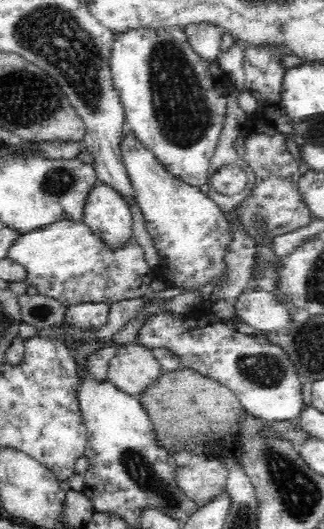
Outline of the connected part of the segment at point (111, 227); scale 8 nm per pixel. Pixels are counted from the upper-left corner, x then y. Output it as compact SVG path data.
M98 177L87 191L82 220L111 245L131 235L132 213L128 200L116 187Z

